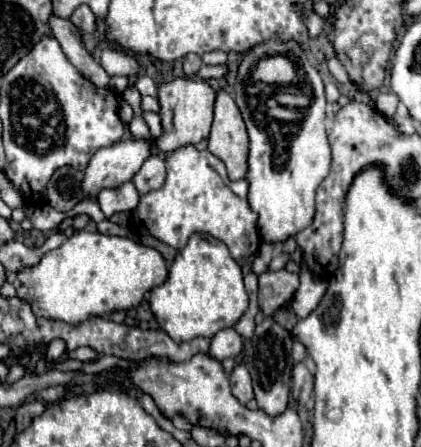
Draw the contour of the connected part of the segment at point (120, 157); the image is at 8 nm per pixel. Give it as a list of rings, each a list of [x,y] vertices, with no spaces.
[[[124,139],[112,147],[98,149],[84,171],[82,191],[96,197],[106,187],[114,189],[130,181],[150,157],[150,149],[150,139]]]

